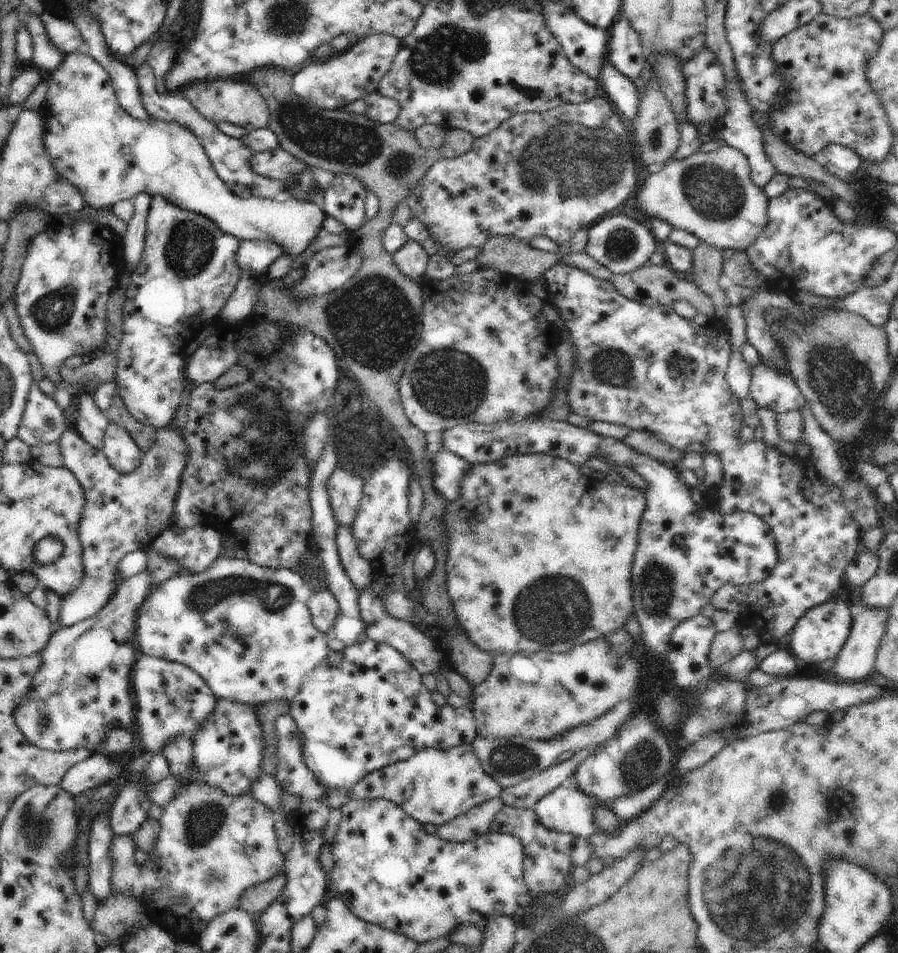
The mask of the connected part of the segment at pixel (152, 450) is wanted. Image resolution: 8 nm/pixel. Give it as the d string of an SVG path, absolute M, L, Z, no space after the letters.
M175 423L165 428L156 429L154 446L150 446L146 450L146 454L141 457L138 468L131 474L120 475L111 467L101 450L92 448L86 440L82 440L82 436L76 430L67 429L58 444L64 467L76 476L76 480L80 482L80 486L84 490L86 500L78 532L80 546L82 546L84 580L78 588L74 588L74 592L61 597L60 618L58 618L58 626L61 629L74 626L74 624L99 612L117 590L118 582L115 580L115 575L118 572L118 562L132 552L145 550L172 522L176 498L180 492L181 476L186 464L188 464L189 449Z

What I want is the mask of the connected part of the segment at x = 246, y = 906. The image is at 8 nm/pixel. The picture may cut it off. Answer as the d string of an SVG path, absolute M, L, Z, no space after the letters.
M284 871L280 872L271 880L246 890L240 896L236 908L240 908L240 910L244 910L252 917L257 918L270 907L270 904L274 903L274 900L280 894L283 894L286 882L288 882L288 876L286 876Z

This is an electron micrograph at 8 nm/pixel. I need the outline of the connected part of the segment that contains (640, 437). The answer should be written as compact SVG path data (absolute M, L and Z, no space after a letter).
M648 430L631 431L622 439L622 442L628 444L634 452L650 456L656 461L667 465L677 467L683 458L682 452L678 452L676 448L668 446L668 444L662 442L662 440L658 440L658 438L656 438L654 434L650 434Z

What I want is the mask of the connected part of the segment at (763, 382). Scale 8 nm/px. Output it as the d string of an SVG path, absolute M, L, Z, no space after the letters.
M760 360L756 368L751 368L751 374L749 398L752 398L759 408L768 408L778 416L784 412L800 410L806 404L788 368L786 374L780 374L778 370Z

